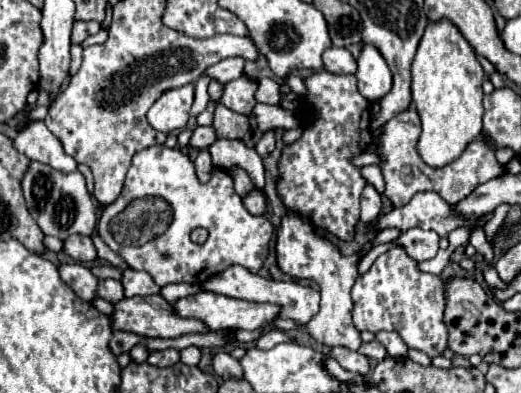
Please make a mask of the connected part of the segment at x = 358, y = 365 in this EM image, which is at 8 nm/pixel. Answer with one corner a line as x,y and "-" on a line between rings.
333,348
331,350
331,356
337,358
337,362
349,370
349,372
357,372
357,374
363,374
363,376
369,376
369,358
359,354
359,352
353,352
349,348

